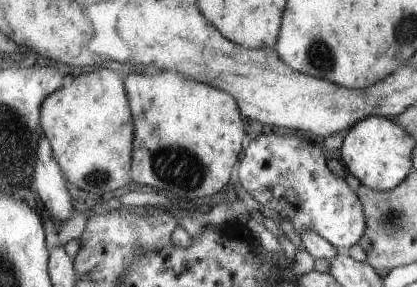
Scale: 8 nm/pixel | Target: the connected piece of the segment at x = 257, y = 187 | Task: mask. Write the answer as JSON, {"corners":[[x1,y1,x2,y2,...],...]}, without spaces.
{"corners":[[276,133,260,134,249,142,244,150,244,158,237,169,237,178,242,187,261,207,266,207,277,212,280,220,289,219,295,232,300,236,302,230,314,230,326,242,338,250,346,251,356,244,366,230,365,216,360,199,344,184,342,177,334,176,326,168,326,158,318,144,312,144,305,138,296,136,276,135]]}

